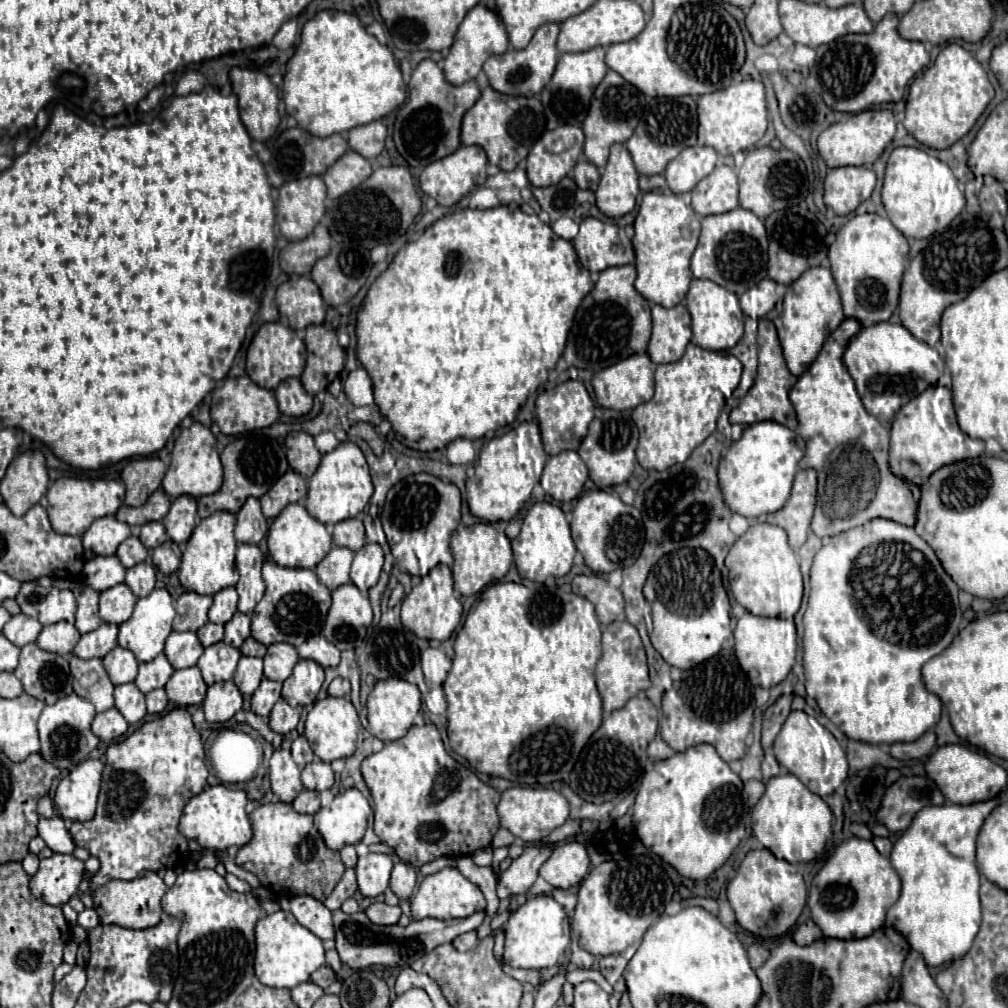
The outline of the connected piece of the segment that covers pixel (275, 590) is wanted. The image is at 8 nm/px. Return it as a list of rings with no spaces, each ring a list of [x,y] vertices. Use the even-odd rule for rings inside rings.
[[[266,560],[262,566],[262,580],[266,584],[266,594],[252,614],[254,640],[260,640],[264,646],[270,646],[274,642],[300,646],[304,640],[308,640],[308,636],[322,632],[330,608],[330,590],[318,582],[314,570],[282,568],[276,562]]]

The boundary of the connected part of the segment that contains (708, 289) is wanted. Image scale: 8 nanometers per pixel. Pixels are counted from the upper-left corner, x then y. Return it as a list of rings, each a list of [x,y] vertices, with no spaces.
[[[712,280],[690,282],[690,290],[686,294],[686,308],[692,316],[692,342],[706,350],[730,350],[744,334],[744,314],[740,310],[738,298],[734,292],[718,286]]]

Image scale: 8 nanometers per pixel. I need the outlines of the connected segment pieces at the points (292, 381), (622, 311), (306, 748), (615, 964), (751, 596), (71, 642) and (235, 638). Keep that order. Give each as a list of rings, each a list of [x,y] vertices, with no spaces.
[[[288,378],[274,390],[280,412],[286,416],[304,416],[312,408],[312,396],[302,388],[298,378]]]
[[[632,264],[614,266],[600,272],[592,292],[576,310],[574,324],[568,334],[564,360],[582,370],[604,370],[636,352],[646,352],[650,340],[650,304],[634,288],[636,268]]]
[[[298,736],[292,742],[292,758],[298,764],[298,768],[304,768],[308,762],[314,760],[314,752],[312,752],[312,748],[304,736]]]
[[[622,954],[604,956],[604,958],[600,958],[600,972],[602,972],[604,978],[614,986],[614,984],[622,978],[622,972],[624,972],[626,964],[628,964],[628,960],[626,960]]]
[[[762,522],[748,528],[726,556],[726,568],[730,570],[730,590],[738,604],[750,614],[770,618],[794,618],[802,602],[802,574],[796,554],[792,552],[786,532],[780,526]]]
[[[56,622],[50,626],[44,626],[36,644],[44,648],[46,652],[56,652],[60,656],[68,656],[72,648],[76,646],[80,638],[80,632],[70,622]]]
[[[236,612],[232,616],[232,620],[226,622],[224,628],[226,628],[224,630],[224,642],[232,644],[234,648],[240,648],[242,642],[250,636],[250,616],[242,614],[242,612]]]

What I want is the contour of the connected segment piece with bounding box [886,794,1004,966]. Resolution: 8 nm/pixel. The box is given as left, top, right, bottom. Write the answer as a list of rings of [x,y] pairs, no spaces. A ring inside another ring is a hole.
[[[1000,794],[994,800],[978,802],[978,804],[944,804],[944,806],[926,806],[920,810],[910,828],[898,838],[898,842],[892,848],[890,862],[894,870],[898,872],[902,880],[902,892],[898,902],[888,910],[886,924],[892,924],[910,944],[912,950],[920,952],[928,966],[942,966],[946,962],[958,960],[968,952],[972,946],[972,940],[980,926],[980,874],[976,868],[976,836],[982,828],[984,818],[992,812],[992,808],[1000,802],[1004,794]]]

